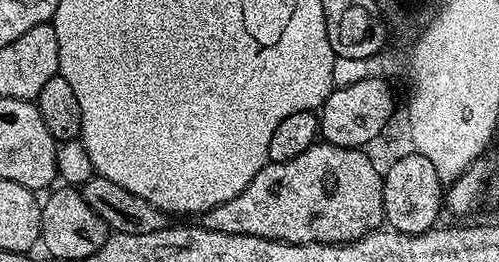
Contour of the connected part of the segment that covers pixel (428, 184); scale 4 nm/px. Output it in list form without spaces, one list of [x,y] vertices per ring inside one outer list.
[[[412,151],[404,158],[389,161],[382,177],[384,190],[384,220],[391,229],[416,235],[435,227],[438,215],[444,212],[444,185],[436,174],[436,166],[424,154]]]

